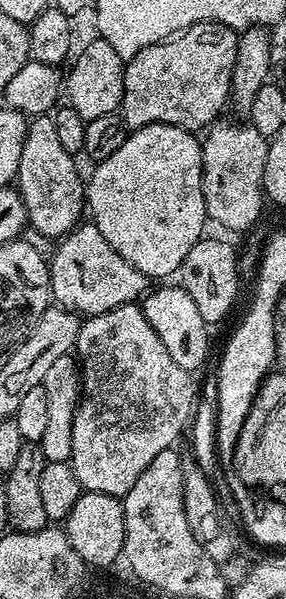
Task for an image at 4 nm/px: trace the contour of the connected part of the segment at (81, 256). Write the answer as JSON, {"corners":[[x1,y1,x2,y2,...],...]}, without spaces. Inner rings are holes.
{"corners":[[80,223,57,242,54,254,49,254,50,266,50,296,61,308,68,309,72,313,95,317,104,311,112,311,121,305,133,305,147,292,148,279,132,263,120,259,116,251,112,251,112,243,100,235,98,228,92,223]]}

